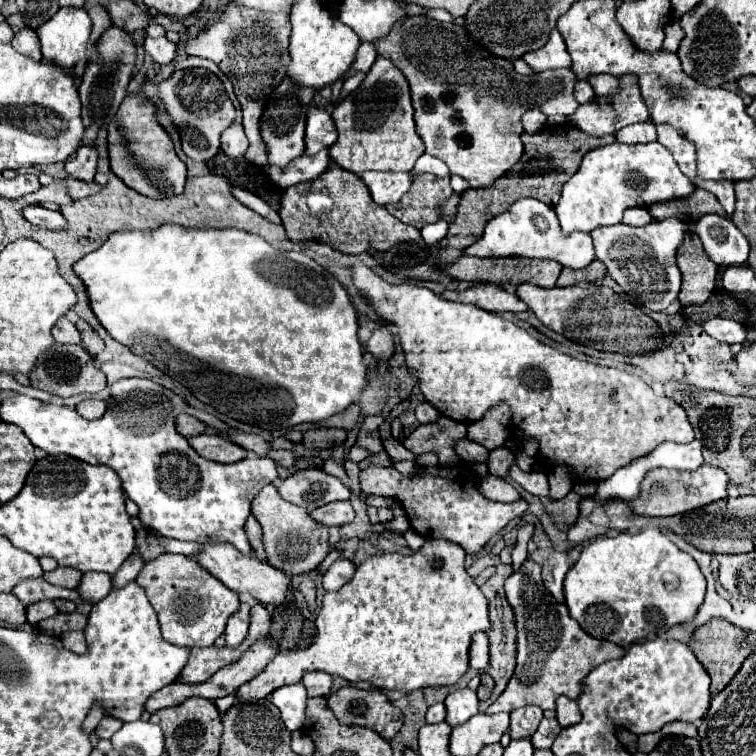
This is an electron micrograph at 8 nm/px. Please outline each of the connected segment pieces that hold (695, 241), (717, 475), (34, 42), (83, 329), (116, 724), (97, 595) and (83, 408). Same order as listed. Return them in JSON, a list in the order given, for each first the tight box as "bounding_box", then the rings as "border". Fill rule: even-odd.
[{"bounding_box":[677,234,717,306],"border":[[[685,234],[683,244],[677,248],[677,266],[683,274],[679,292],[681,306],[703,304],[715,288],[717,264],[711,262],[711,258],[705,254],[705,248],[697,234]]]},{"bounding_box":[629,464,727,516],"border":[[[703,464],[697,470],[681,470],[681,472],[655,468],[645,474],[641,482],[641,496],[629,502],[629,506],[635,514],[641,516],[675,516],[701,508],[703,504],[711,504],[725,496],[727,496],[727,474],[717,466]]]},{"bounding_box":[11,28,41,60],"border":[[[23,28],[21,32],[17,32],[11,46],[17,52],[21,52],[23,56],[29,56],[33,60],[41,60],[41,44],[39,44],[37,32],[33,28]]]},{"bounding_box":[77,320,103,356],"border":[[[77,320],[77,330],[79,330],[79,334],[81,334],[81,344],[83,344],[83,348],[85,348],[91,356],[95,356],[95,354],[99,354],[99,352],[103,350],[103,340],[97,336],[97,332],[93,332],[93,328],[91,328],[85,320]]]},{"bounding_box":[97,716,123,740],"border":[[[105,716],[105,718],[99,722],[99,726],[97,726],[97,736],[103,738],[103,740],[109,740],[121,726],[123,726],[121,720],[111,718],[111,716]]]},{"bounding_box":[77,572,111,604],"border":[[[87,572],[83,574],[83,580],[77,590],[87,602],[95,604],[111,592],[111,576],[105,572]]]},{"bounding_box":[75,400,107,420],"border":[[[83,400],[77,404],[75,410],[87,420],[97,420],[101,418],[101,414],[105,414],[105,408],[107,408],[107,402],[103,400]]]}]

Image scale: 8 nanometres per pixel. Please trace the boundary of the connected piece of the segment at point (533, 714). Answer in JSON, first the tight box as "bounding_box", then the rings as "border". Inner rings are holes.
{"bounding_box":[509,706,543,740],"border":[[[523,706],[523,708],[517,708],[511,712],[511,726],[509,726],[509,736],[513,740],[519,740],[519,738],[529,738],[539,722],[543,718],[543,710],[539,706]]]}

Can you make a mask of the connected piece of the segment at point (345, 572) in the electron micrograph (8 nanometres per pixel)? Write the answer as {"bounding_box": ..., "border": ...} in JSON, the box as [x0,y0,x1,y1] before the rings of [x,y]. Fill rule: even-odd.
{"bounding_box":[323,558,355,592],"border":[[[339,558],[325,572],[325,576],[323,576],[323,588],[327,592],[335,592],[341,586],[345,586],[347,582],[351,582],[353,574],[355,574],[355,564],[351,560],[347,560],[347,558]]]}

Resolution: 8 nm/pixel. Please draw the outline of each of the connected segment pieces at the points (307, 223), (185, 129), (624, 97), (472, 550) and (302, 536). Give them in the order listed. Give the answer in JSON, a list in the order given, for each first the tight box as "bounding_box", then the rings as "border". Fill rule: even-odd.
[{"bounding_box":[279,162,421,254],"border":[[[331,162],[331,166],[309,182],[299,182],[283,192],[279,208],[287,236],[293,242],[321,240],[345,254],[361,254],[369,248],[389,250],[397,242],[417,242],[421,244],[421,234],[417,228],[403,224],[387,212],[385,206],[373,202],[369,188],[363,180]]]},{"bounding_box":[159,68,235,162],"border":[[[203,68],[177,70],[169,80],[159,84],[159,98],[165,102],[167,114],[173,118],[181,132],[185,154],[195,162],[211,160],[219,152],[221,134],[233,124],[235,108],[225,94],[221,80]]]},{"bounding_box":[569,74,651,136],"border":[[[629,74],[629,76],[621,76],[619,80],[619,92],[613,96],[595,96],[591,102],[579,104],[579,108],[569,116],[569,122],[575,124],[577,128],[581,128],[583,132],[591,134],[591,136],[615,136],[621,128],[637,124],[637,122],[651,122],[651,114],[649,108],[639,92],[637,86],[637,76]]]},{"bounding_box":[361,462,527,554],"border":[[[459,462],[457,466],[435,466],[435,468],[417,468],[413,476],[399,474],[393,466],[369,466],[361,470],[361,492],[365,496],[389,496],[399,500],[405,508],[409,524],[425,538],[445,538],[465,548],[467,554],[477,554],[495,532],[503,530],[509,520],[515,516],[523,516],[527,510],[525,500],[501,504],[487,500],[479,490],[479,476],[469,468],[467,462]]]},{"bounding_box":[251,484,329,574],"border":[[[273,484],[265,486],[253,500],[251,512],[263,526],[263,548],[267,554],[267,564],[287,574],[307,574],[321,566],[329,554],[329,530],[327,526],[315,522],[309,512],[297,504],[283,500]]]}]

